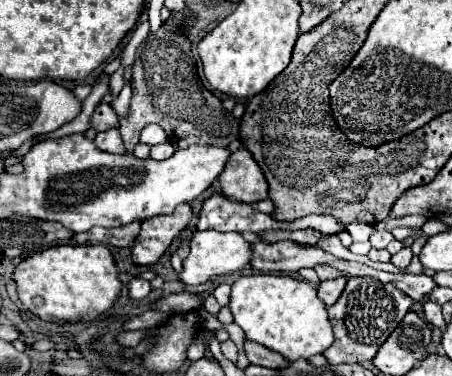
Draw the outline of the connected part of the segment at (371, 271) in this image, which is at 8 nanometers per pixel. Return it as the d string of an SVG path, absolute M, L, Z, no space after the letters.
M348 261L348 263L354 263L354 273L356 273L356 275L350 276L369 276L377 278L381 283L392 283L418 303L421 302L424 295L428 295L436 287L432 277L428 277L428 275L412 275L412 273L404 273L404 271L388 273L358 262Z

